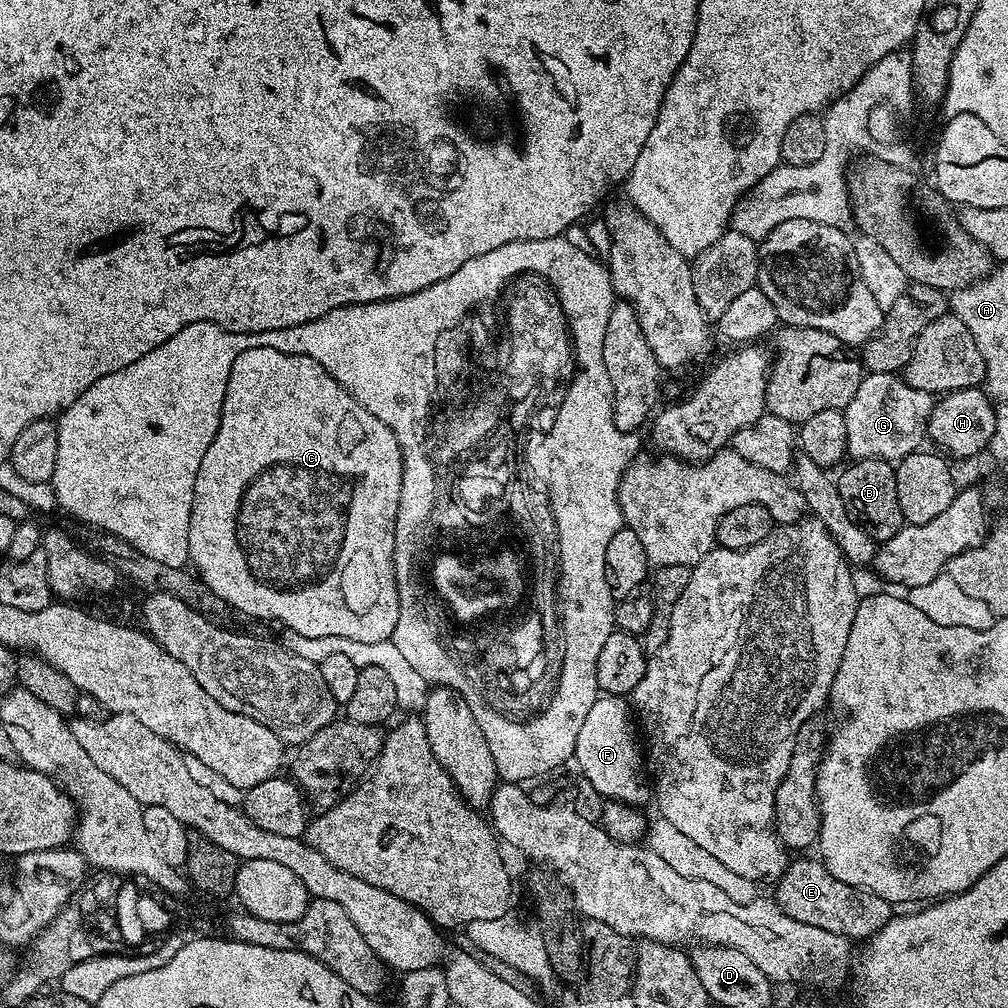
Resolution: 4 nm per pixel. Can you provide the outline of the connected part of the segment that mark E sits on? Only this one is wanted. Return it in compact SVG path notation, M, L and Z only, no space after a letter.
M816 858L813 860L793 859L788 869L781 874L780 879L775 881L774 888L776 888L776 893L774 893L776 905L790 918L798 922L806 922L806 926L818 926L822 930L830 930L830 934L847 936L853 942L867 941L868 937L882 930L882 926L886 926L886 922L894 915L893 905L888 904L886 898L878 898L878 894L865 888L855 888L846 886L846 882L838 882L838 878L834 878L834 874L830 874L830 870L826 870L826 866Z

